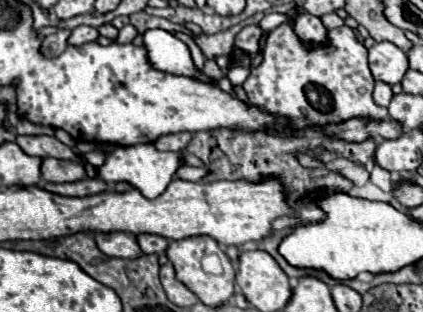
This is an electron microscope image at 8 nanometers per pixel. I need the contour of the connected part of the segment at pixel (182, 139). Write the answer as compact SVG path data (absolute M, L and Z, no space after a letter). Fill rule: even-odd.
M181 132L162 136L154 142L154 145L160 151L182 151L190 139L192 139L192 135L189 132Z

